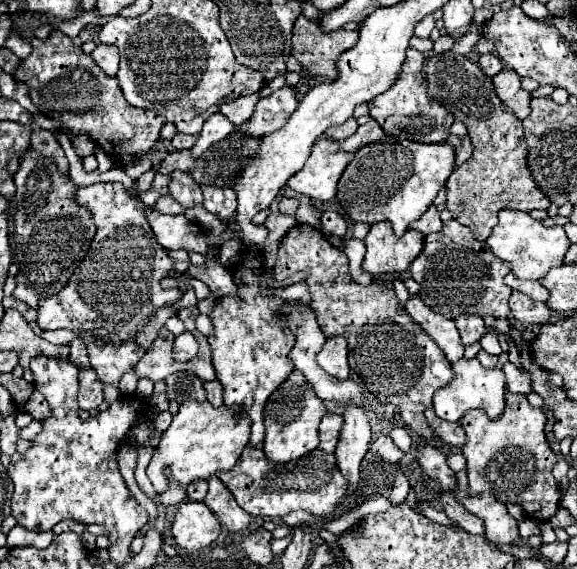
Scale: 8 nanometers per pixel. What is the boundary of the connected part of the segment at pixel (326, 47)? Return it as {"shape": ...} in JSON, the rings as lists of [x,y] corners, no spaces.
{"shape":[[[298,17],[292,31],[292,55],[310,75],[322,75],[326,81],[336,81],[336,61],[344,51],[354,47],[356,39],[358,33],[346,29],[322,35],[316,21]]]}

